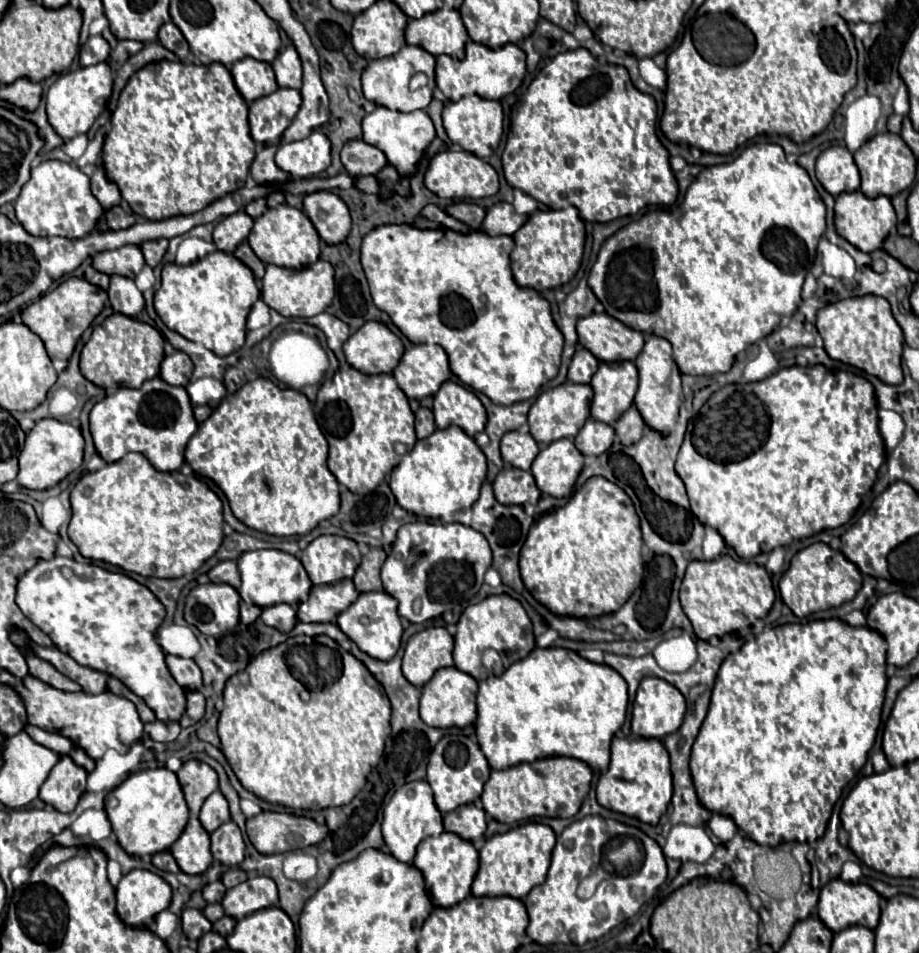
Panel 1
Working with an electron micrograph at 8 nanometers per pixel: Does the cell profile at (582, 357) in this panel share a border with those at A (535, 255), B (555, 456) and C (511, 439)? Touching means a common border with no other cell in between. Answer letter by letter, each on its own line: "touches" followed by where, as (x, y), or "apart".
A: apart
B: apart
C: apart

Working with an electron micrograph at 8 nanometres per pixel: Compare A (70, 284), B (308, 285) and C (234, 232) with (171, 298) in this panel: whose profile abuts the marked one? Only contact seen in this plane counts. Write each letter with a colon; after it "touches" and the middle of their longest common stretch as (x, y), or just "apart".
A: apart
B: touches (259, 290)
C: touches (224, 251)

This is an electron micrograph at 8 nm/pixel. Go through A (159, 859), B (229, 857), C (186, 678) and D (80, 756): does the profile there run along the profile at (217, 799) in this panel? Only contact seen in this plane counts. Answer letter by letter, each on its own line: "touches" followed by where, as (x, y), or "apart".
A: apart
B: touches (220, 826)
C: apart
D: apart

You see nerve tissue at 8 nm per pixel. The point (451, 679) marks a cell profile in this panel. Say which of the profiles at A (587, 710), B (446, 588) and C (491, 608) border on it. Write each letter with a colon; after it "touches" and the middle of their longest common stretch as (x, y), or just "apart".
A: touches (476, 703)
B: apart
C: touches (466, 673)

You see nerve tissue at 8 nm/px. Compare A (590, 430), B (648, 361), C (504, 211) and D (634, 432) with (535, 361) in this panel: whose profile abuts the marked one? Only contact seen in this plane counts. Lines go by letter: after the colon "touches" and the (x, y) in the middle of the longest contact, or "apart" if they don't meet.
A: apart
B: apart
C: touches (495, 235)
D: apart

